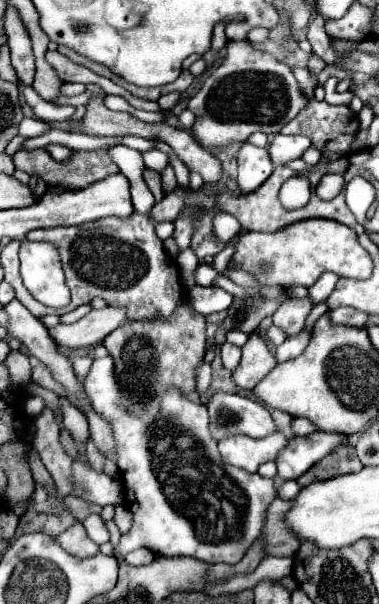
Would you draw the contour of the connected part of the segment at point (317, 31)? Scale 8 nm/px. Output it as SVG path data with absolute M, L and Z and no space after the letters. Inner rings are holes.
M315 16L307 26L307 40L313 46L313 52L327 64L333 64L339 58L339 54L329 46L329 36L325 34L325 22L321 20L321 16Z

